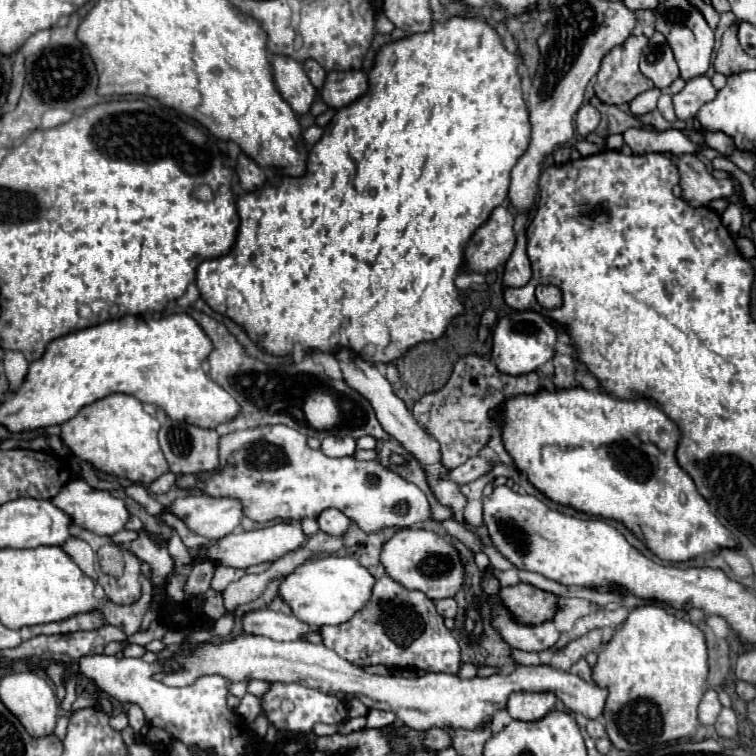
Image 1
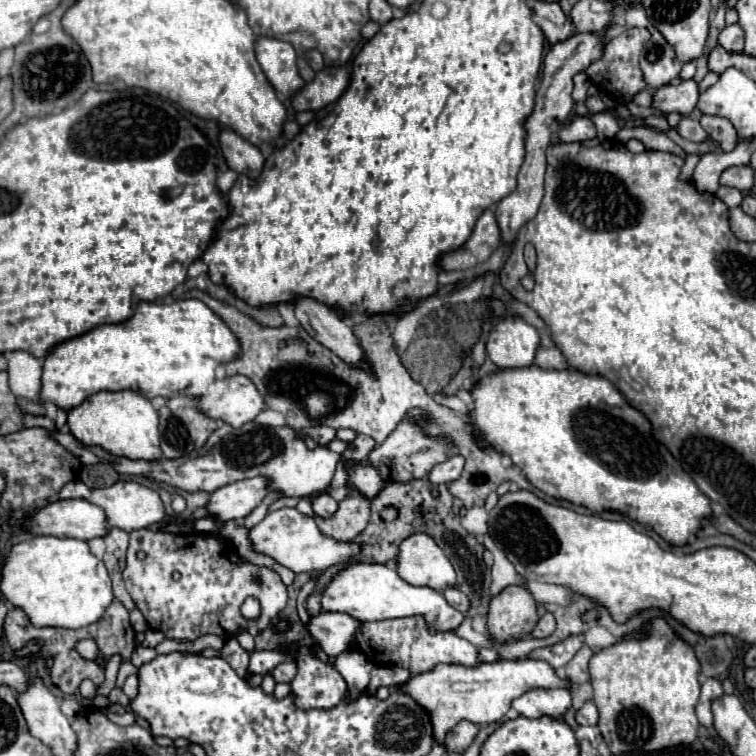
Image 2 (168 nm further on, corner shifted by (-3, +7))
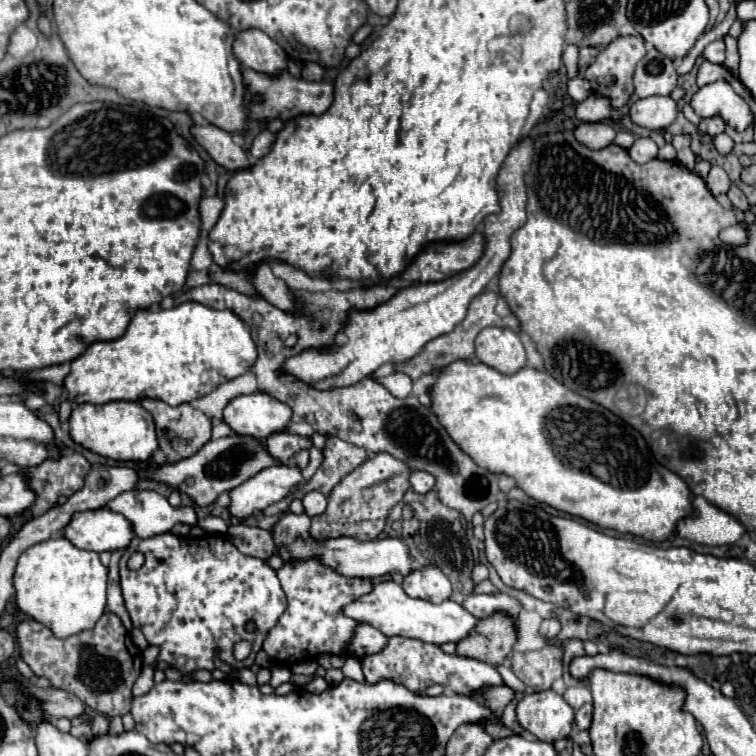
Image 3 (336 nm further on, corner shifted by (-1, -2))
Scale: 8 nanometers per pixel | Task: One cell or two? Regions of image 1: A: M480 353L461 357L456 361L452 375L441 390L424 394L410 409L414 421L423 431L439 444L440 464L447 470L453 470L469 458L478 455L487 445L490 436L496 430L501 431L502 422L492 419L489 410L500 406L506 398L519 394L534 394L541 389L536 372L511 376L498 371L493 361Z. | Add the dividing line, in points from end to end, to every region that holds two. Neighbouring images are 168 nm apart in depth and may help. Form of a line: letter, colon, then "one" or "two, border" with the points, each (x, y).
A: one

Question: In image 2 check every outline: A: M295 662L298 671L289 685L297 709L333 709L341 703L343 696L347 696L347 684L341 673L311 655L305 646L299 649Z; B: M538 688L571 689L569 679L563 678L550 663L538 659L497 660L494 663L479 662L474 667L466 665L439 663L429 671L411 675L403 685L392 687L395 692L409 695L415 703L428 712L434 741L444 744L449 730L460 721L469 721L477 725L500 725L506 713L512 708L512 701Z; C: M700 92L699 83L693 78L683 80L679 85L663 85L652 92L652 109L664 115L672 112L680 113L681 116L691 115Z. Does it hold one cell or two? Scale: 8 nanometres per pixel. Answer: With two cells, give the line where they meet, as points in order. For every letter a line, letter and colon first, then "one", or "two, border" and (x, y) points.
A: one
B: one
C: one

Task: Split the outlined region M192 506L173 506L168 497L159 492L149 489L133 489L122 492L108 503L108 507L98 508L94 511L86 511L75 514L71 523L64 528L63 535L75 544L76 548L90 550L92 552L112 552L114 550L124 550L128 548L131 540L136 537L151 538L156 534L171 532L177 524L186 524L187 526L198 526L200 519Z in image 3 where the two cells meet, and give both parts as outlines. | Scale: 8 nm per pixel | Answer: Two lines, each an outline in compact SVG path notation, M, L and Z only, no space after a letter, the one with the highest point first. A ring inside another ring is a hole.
M133 489L131 491L122 492L108 503L109 510L113 512L119 512L123 514L131 524L133 524L133 530L135 530L136 537L139 538L151 538L156 534L163 534L171 532L172 528L177 524L186 524L187 526L198 526L198 520L200 519L197 514L196 505L192 506L173 506L170 504L168 497L165 497L159 492L149 489Z
M109 507L75 514L63 535L76 548L98 553L124 550L136 538L133 524Z

